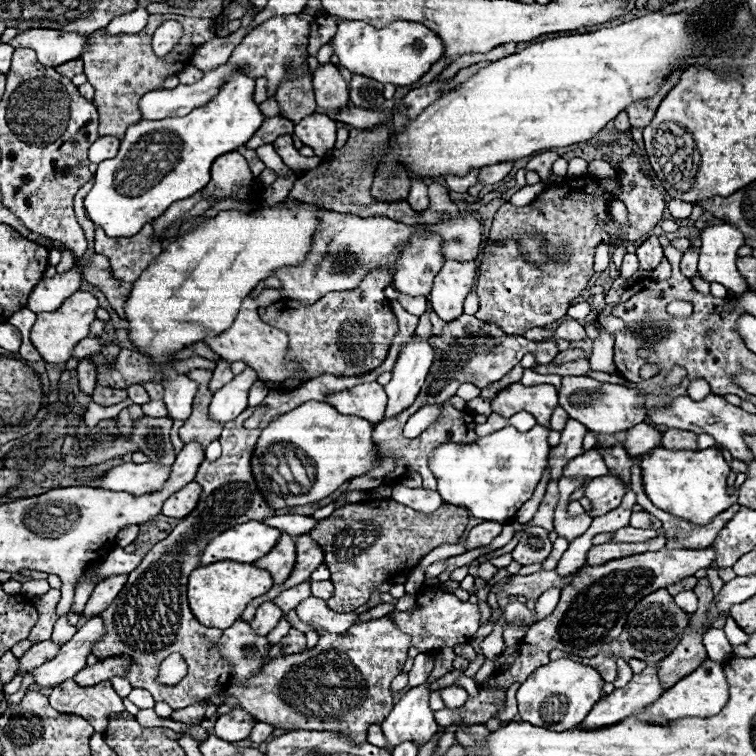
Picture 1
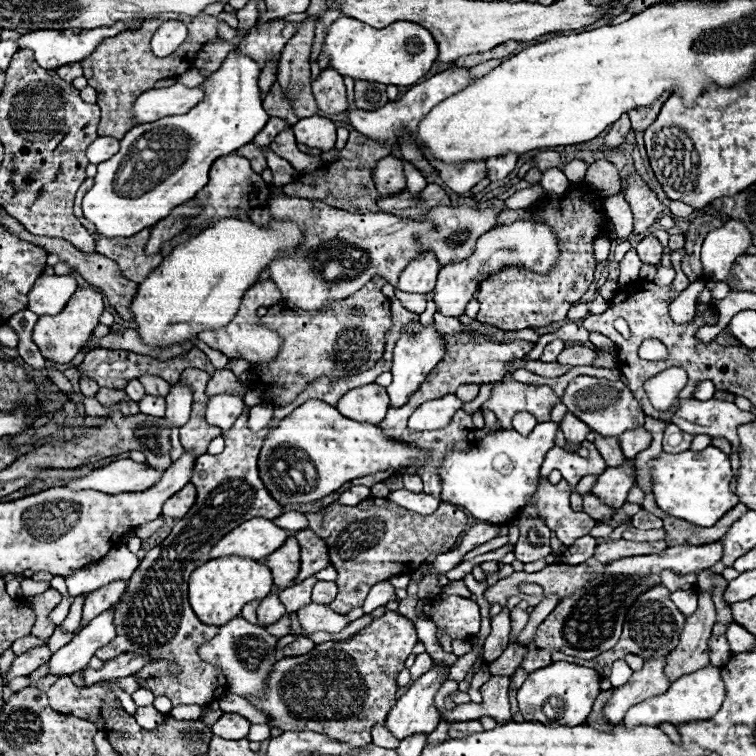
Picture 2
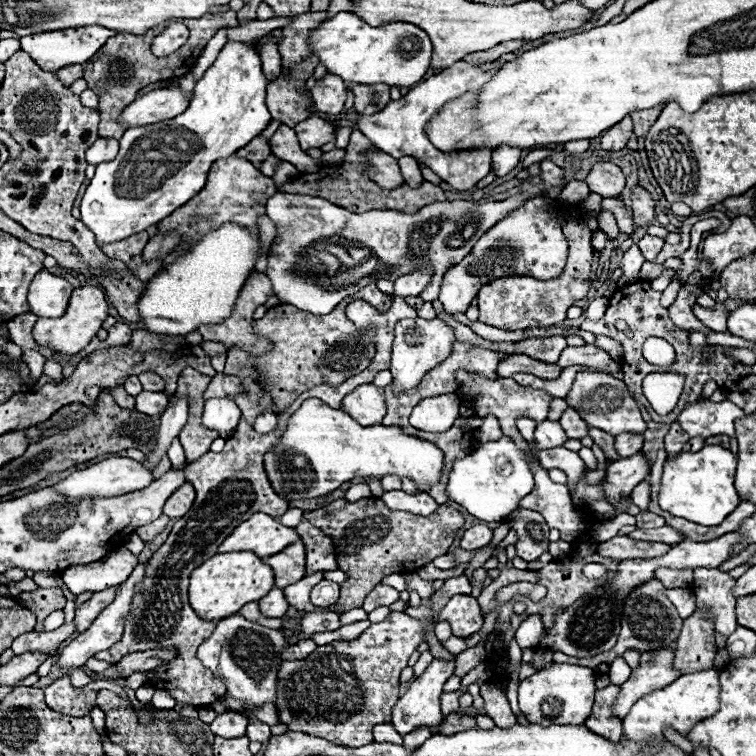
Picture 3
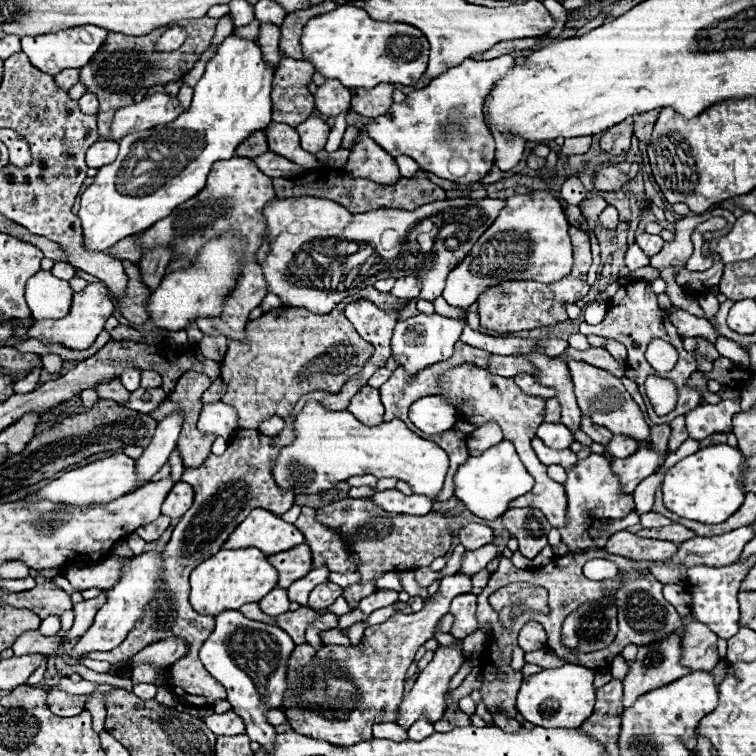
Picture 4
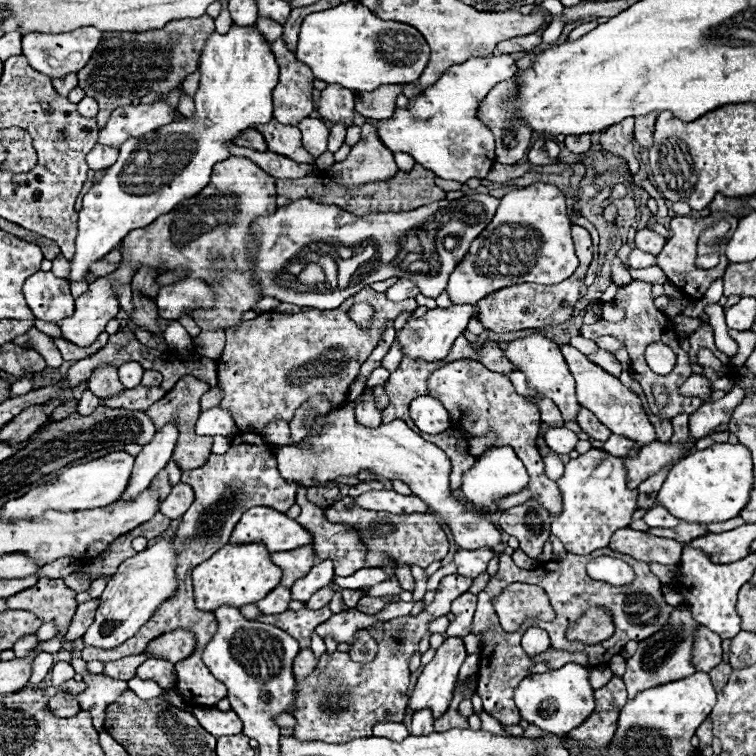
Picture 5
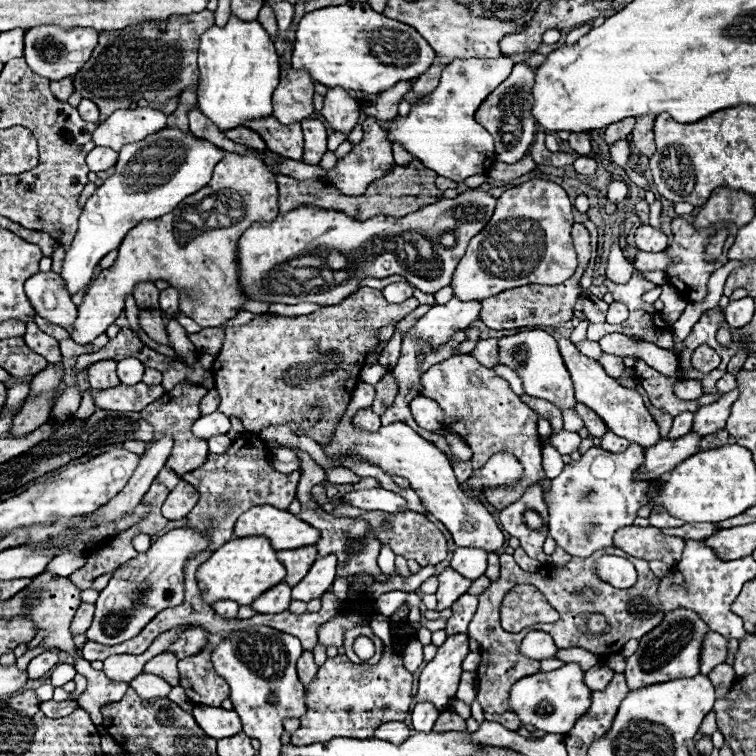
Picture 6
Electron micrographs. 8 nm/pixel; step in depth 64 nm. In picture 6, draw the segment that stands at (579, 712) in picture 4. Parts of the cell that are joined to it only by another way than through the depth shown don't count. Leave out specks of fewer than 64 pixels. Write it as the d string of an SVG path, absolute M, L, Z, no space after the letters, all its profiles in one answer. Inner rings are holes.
M566 664L552 672L538 672L520 678L508 698L510 710L520 718L520 726L532 726L548 734L566 734L576 720L590 708L590 690L584 684L584 670L578 664Z

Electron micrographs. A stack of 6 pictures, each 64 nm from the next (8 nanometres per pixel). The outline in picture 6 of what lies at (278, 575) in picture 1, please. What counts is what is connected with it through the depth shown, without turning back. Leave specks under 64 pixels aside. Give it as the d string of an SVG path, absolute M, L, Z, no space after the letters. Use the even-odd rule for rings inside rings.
M304 546L304 548L294 548L294 550L280 550L278 552L278 560L288 570L286 584L296 586L306 576L306 570L310 570L310 566L314 564L316 556L318 556L316 546Z

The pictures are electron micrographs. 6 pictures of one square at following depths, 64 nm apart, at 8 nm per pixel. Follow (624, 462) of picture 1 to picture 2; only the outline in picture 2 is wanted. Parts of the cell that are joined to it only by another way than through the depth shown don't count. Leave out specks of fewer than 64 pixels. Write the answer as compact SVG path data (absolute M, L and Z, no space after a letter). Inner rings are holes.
M596 434L594 444L598 448L598 452L602 454L602 458L606 460L608 466L618 466L624 462L622 458L622 450L618 446L618 438L602 438L600 434Z

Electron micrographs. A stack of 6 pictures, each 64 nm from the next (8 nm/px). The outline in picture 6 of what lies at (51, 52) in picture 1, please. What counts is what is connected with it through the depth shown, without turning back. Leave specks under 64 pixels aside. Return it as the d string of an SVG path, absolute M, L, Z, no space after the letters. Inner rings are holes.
M36 26L34 30L28 30L24 36L24 58L34 74L50 80L62 80L74 76L88 62L96 44L98 44L98 30L80 26L70 30L64 30L60 26Z

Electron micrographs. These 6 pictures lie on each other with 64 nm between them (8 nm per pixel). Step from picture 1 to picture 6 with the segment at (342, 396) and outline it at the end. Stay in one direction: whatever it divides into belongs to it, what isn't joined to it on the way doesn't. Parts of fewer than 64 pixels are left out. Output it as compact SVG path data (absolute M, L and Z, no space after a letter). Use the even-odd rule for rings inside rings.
M362 408L354 414L352 418L352 424L358 428L358 430L380 430L380 416L372 412L372 408Z

